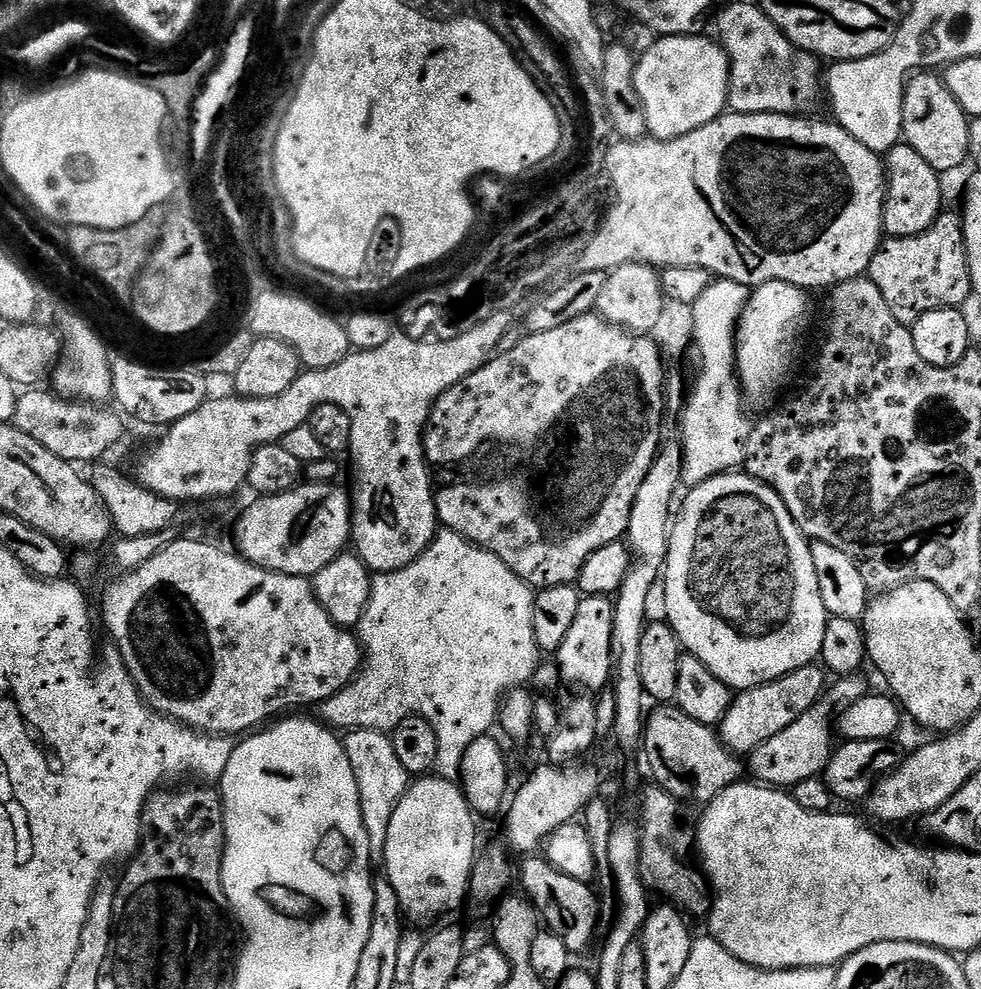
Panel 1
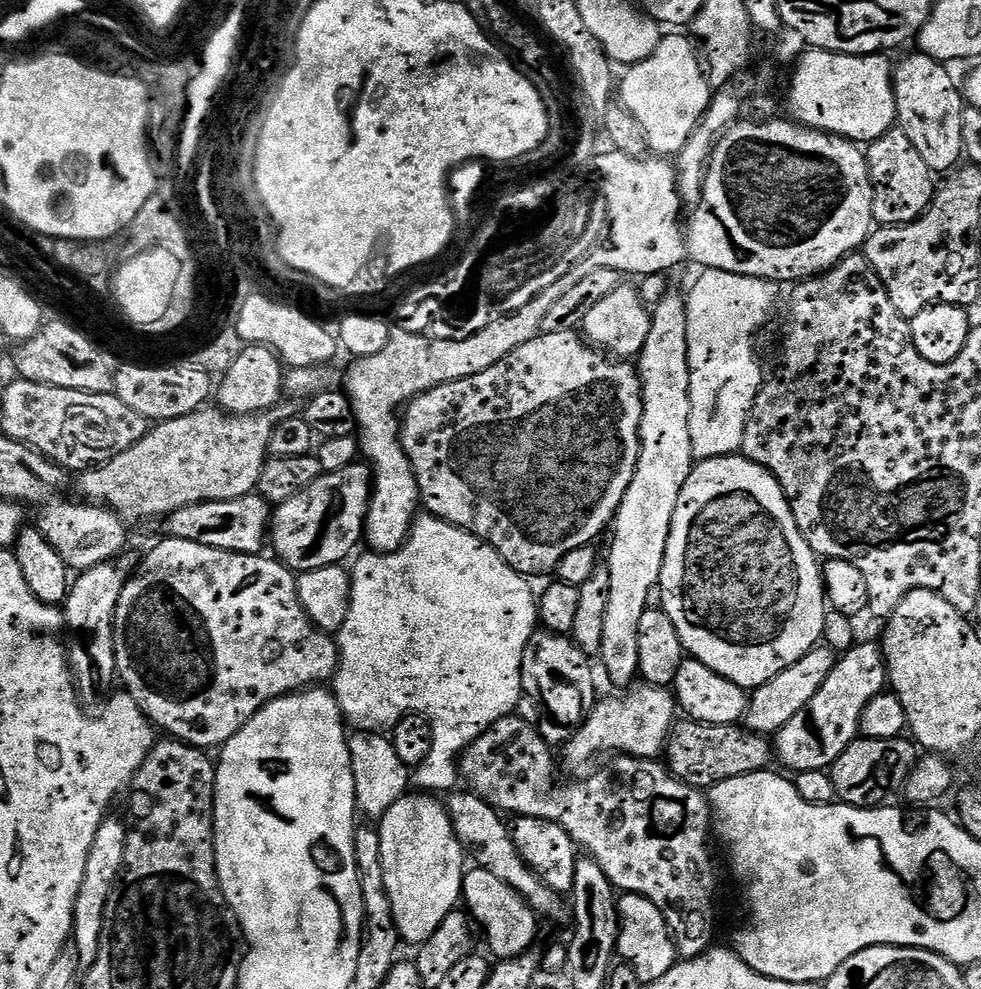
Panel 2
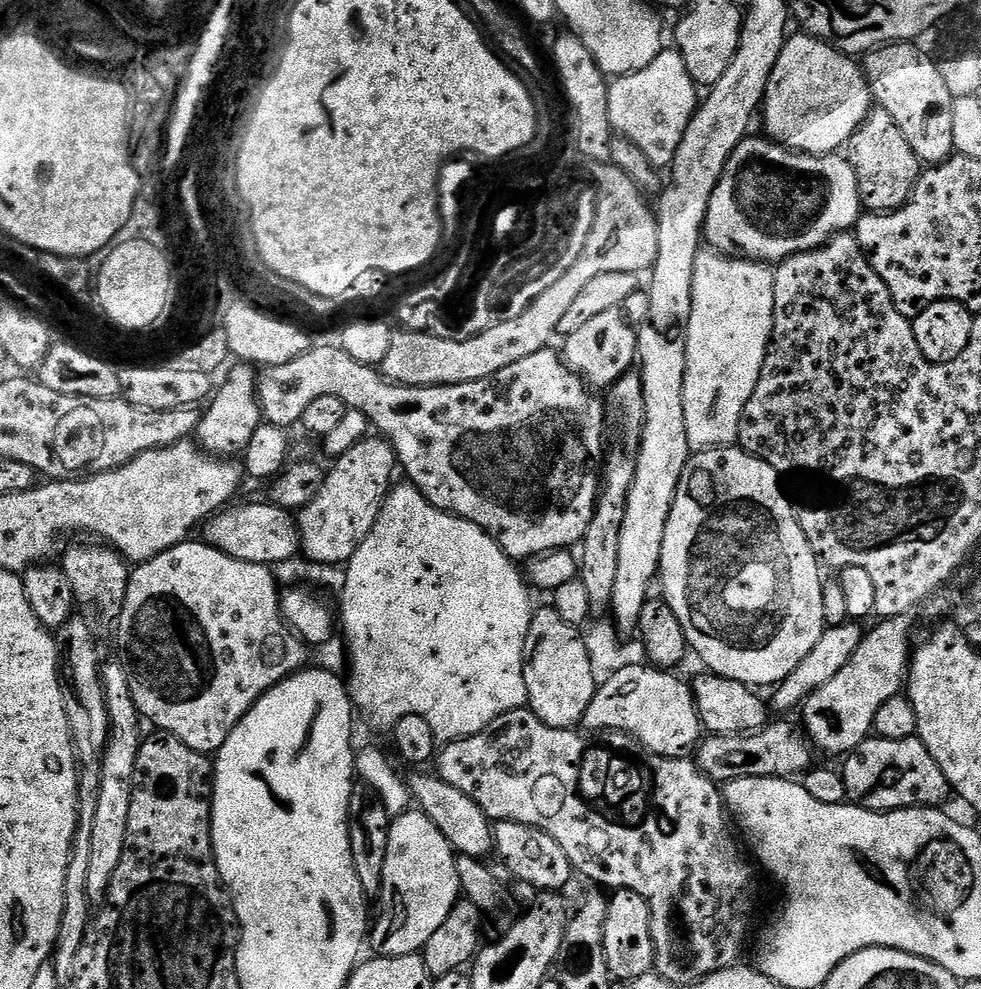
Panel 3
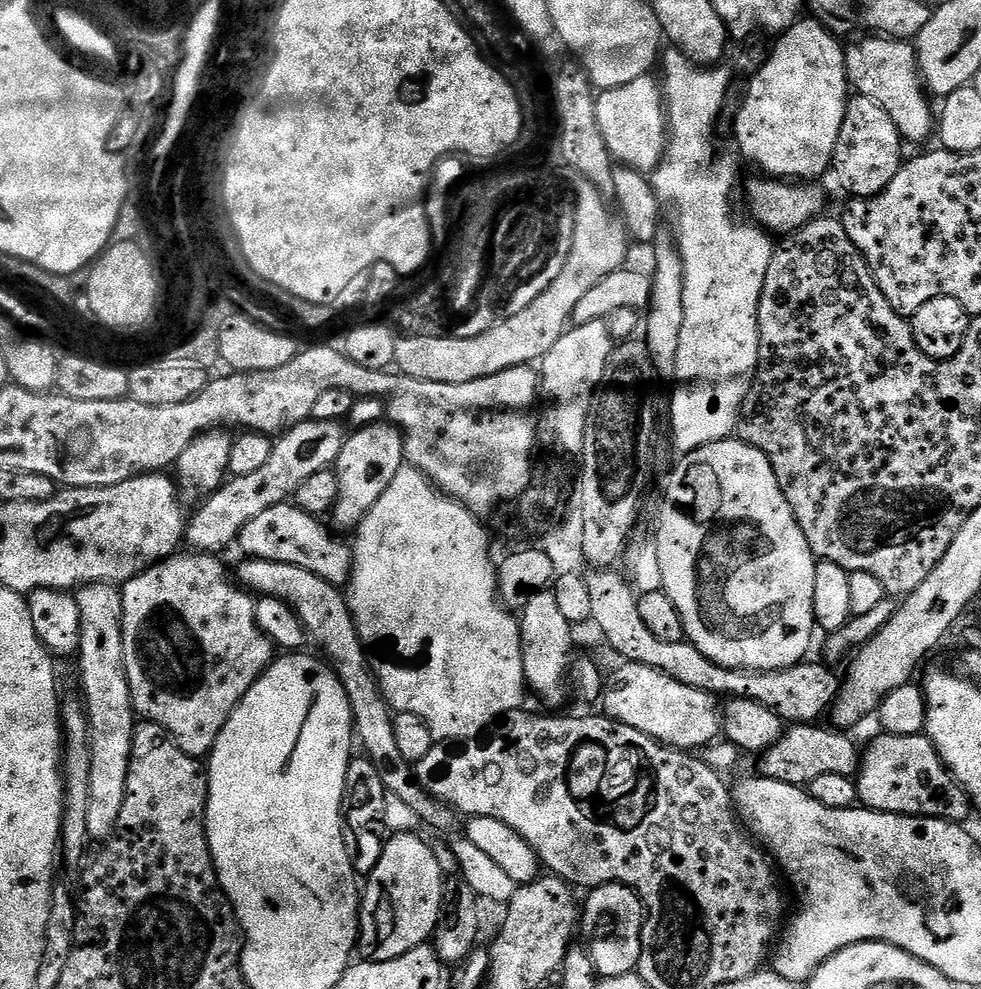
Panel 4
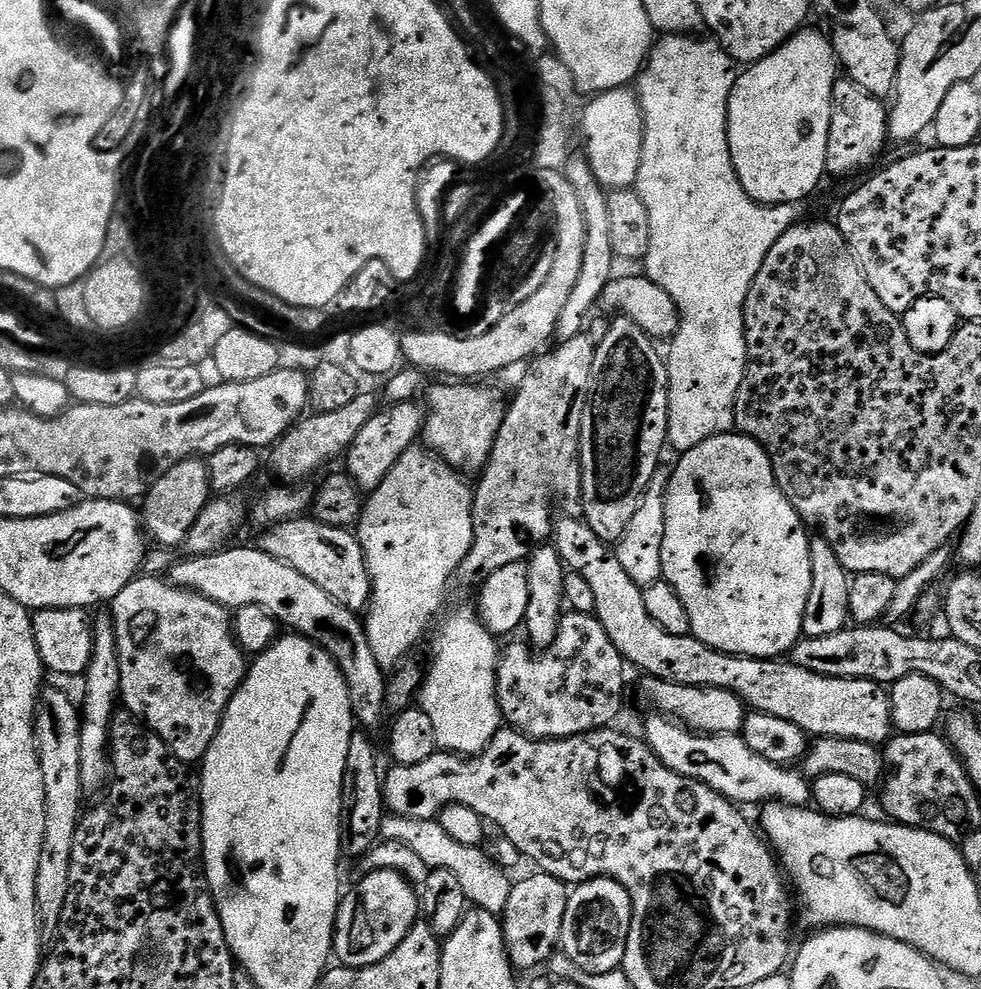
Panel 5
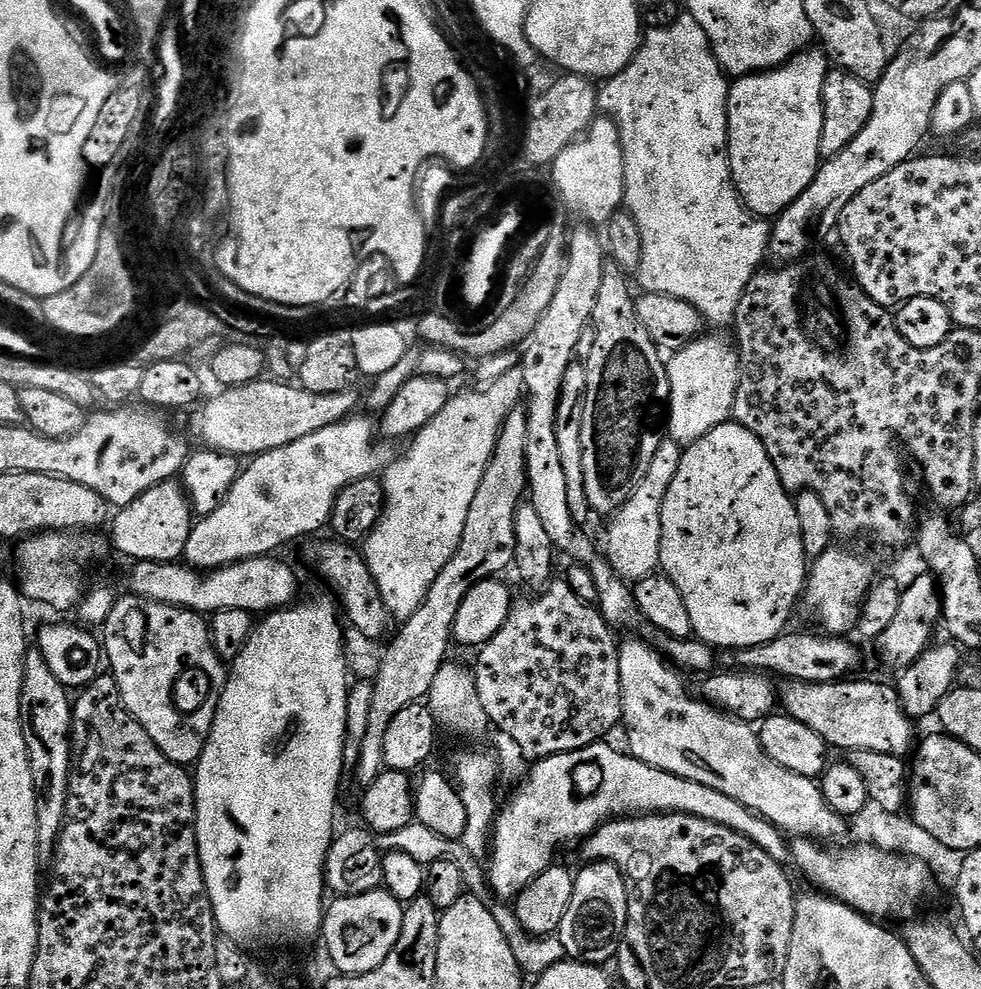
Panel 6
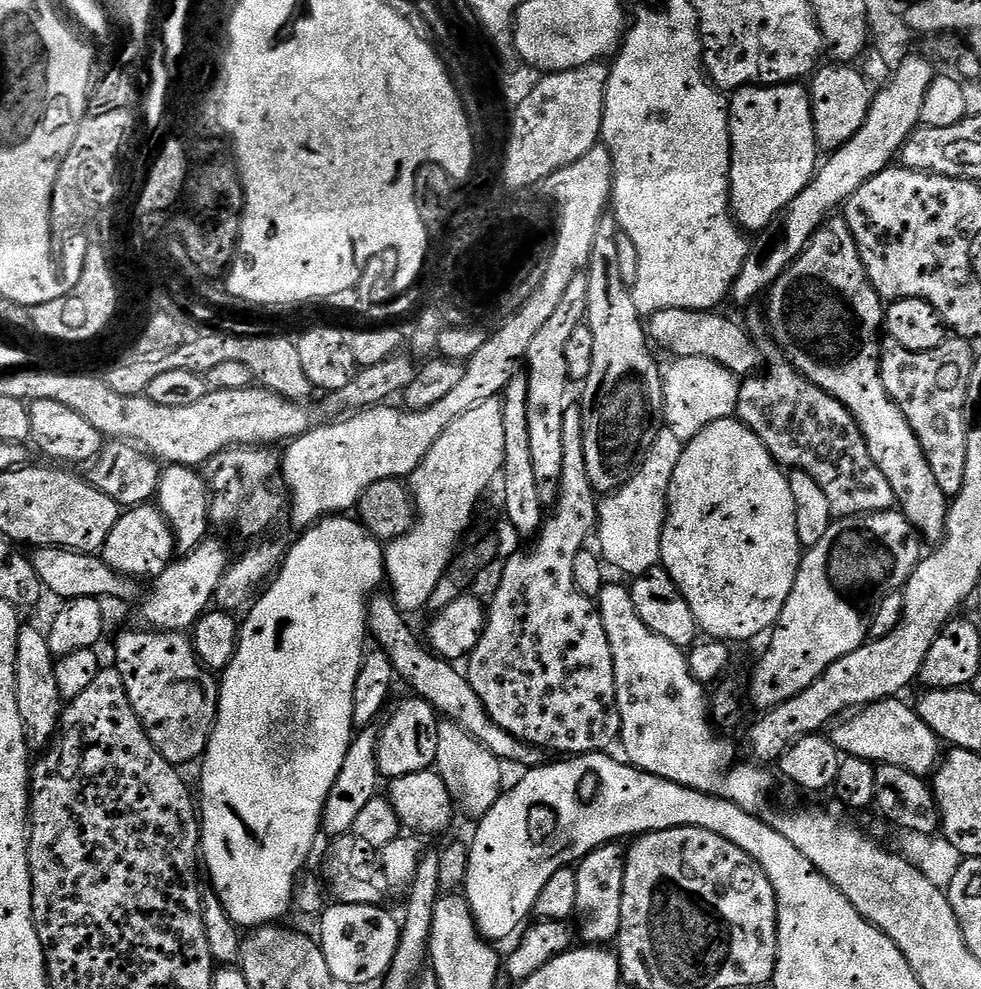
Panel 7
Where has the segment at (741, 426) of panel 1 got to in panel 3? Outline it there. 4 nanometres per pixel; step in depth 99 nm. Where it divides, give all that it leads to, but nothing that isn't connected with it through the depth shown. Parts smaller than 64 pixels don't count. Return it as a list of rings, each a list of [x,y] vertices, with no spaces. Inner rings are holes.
[[[715,250],[701,251],[694,266],[692,309],[686,338],[686,378],[682,410],[686,414],[689,449],[707,450],[732,446],[740,439],[740,415],[754,394],[774,330],[774,271],[767,263],[735,256],[721,256]]]

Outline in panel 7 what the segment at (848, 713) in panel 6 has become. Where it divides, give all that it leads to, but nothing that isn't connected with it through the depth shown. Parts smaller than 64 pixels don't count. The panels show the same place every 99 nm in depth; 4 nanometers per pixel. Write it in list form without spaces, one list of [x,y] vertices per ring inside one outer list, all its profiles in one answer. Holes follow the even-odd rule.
[[[900,698],[878,700],[849,715],[840,722],[845,724],[835,725],[834,743],[844,756],[870,760],[876,766],[902,766],[902,770],[910,770],[915,776],[931,777],[942,759],[942,741],[922,720],[917,709],[907,708],[902,701]]]

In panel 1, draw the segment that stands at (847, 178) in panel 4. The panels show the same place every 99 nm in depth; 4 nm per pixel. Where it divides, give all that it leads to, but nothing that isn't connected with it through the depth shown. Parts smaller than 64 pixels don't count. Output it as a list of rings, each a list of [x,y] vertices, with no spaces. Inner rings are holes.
[[[907,142],[895,144],[887,152],[886,187],[884,189],[884,209],[882,210],[882,226],[885,237],[914,238],[918,234],[930,230],[930,226],[934,226],[934,222],[946,208],[944,184],[940,180],[943,180],[941,173],[936,172],[934,166],[930,166],[930,162],[926,162],[926,158],[922,158],[922,154],[918,154],[918,150],[914,150]]]

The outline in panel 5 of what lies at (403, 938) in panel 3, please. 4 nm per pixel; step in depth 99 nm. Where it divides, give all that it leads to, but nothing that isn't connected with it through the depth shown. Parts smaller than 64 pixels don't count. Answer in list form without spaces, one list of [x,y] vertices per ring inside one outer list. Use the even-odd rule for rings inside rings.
[[[384,868],[381,872],[372,872],[356,892],[343,897],[340,901],[340,913],[336,916],[336,934],[334,937],[334,956],[345,968],[365,968],[382,962],[399,946],[402,938],[416,923],[421,915],[421,901],[418,892],[408,885],[404,876]]]

